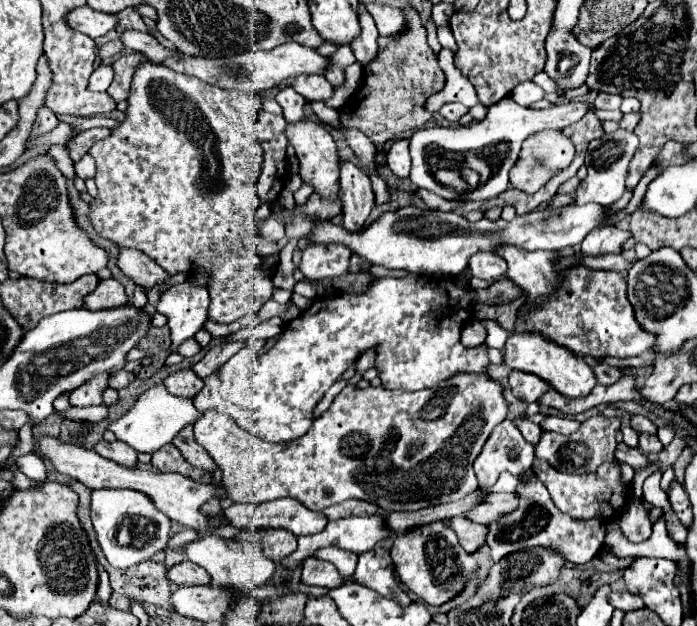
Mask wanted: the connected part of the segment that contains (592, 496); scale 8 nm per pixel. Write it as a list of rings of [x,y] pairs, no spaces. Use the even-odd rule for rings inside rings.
[[[534,458],[532,464],[534,474],[540,478],[540,482],[548,488],[556,508],[564,514],[568,514],[574,520],[590,520],[590,518],[598,518],[600,522],[612,522],[622,518],[622,514],[628,510],[628,504],[632,502],[630,496],[630,486],[622,482],[622,472],[620,472],[620,464],[616,464],[616,460],[612,462],[604,462],[598,472],[592,474],[564,474],[564,472],[556,472],[556,468],[552,468],[546,460]]]

